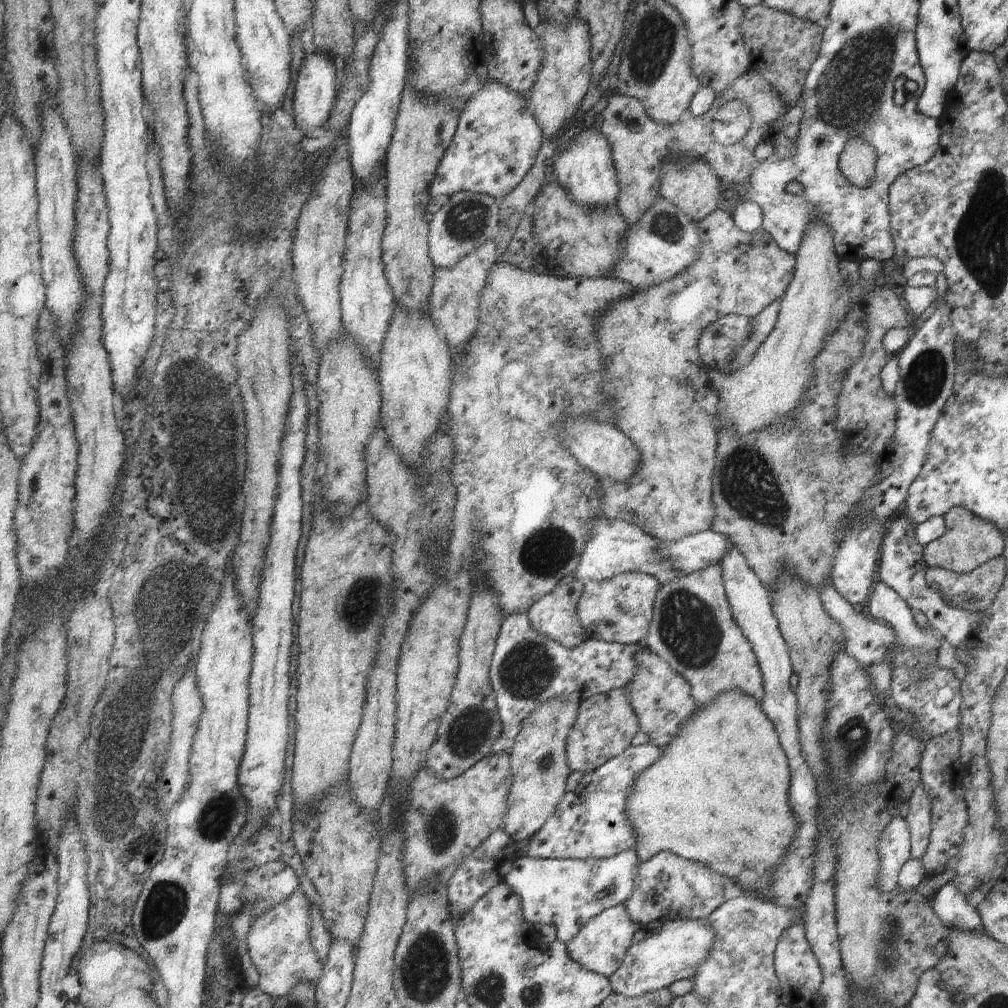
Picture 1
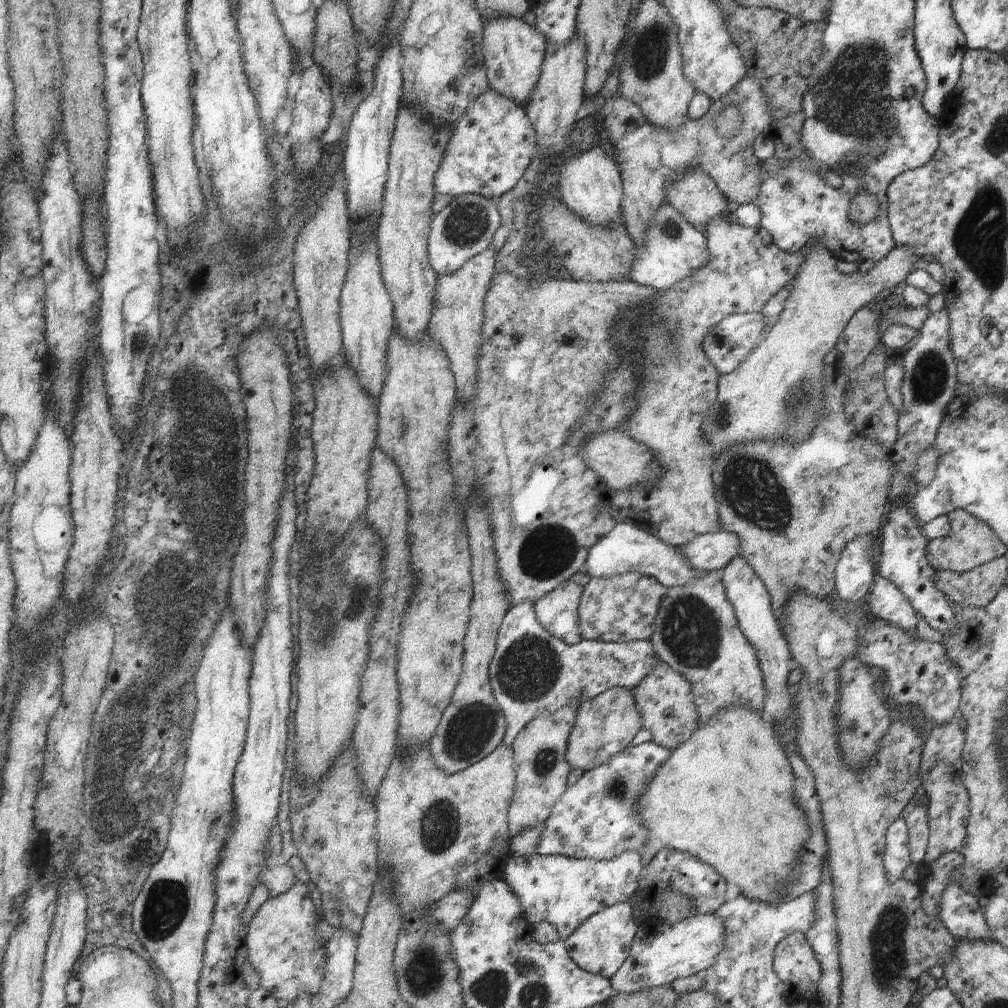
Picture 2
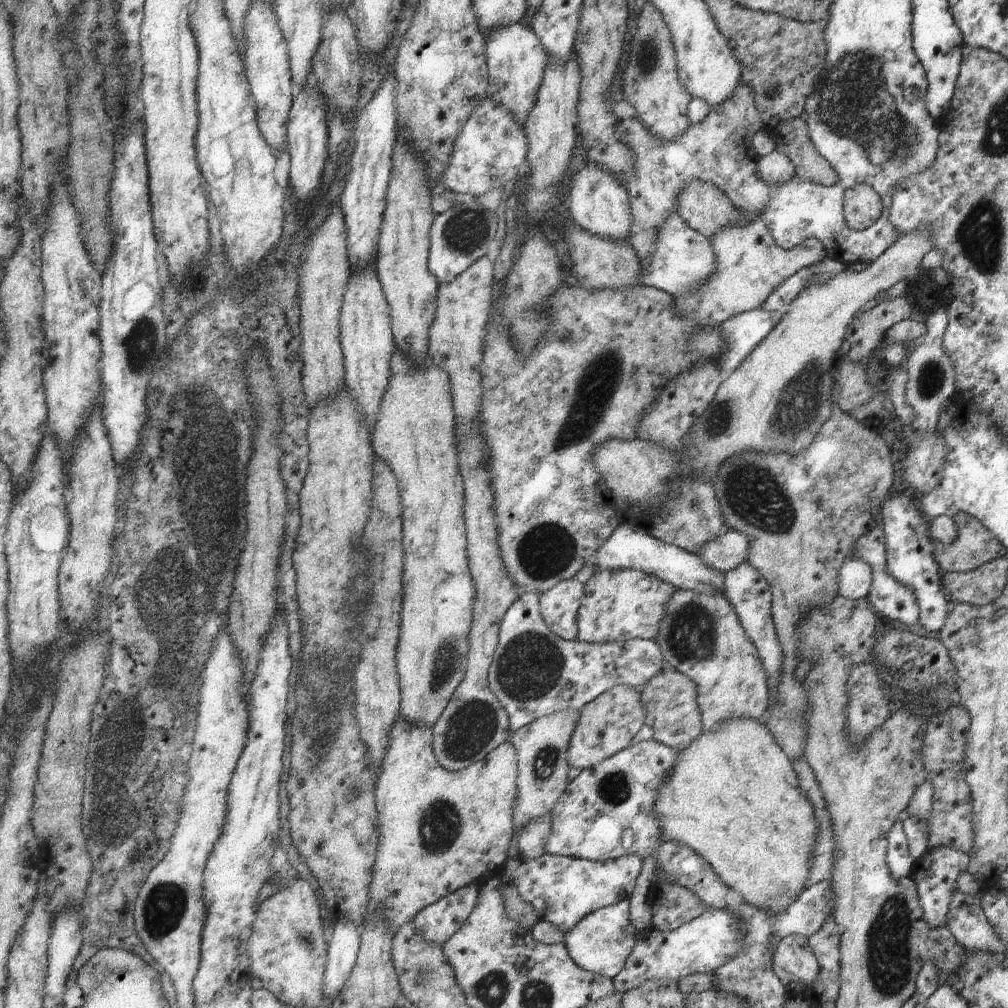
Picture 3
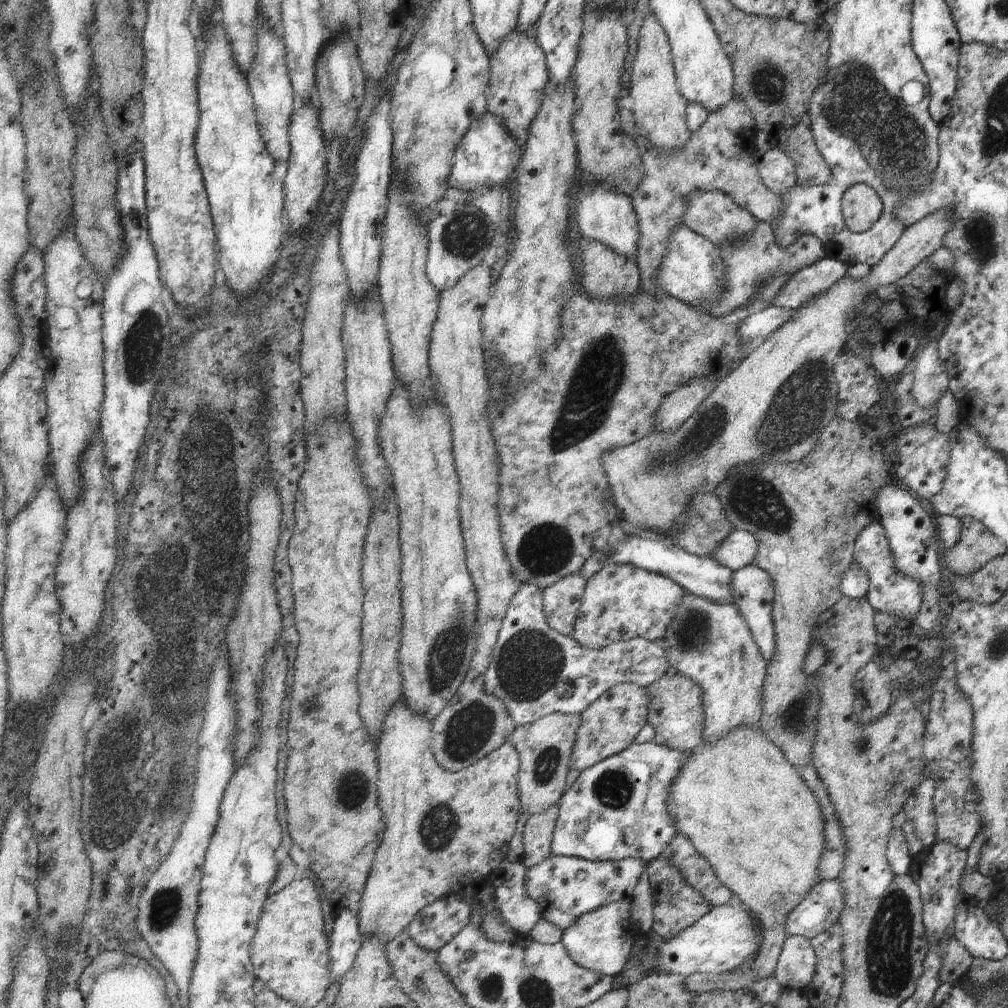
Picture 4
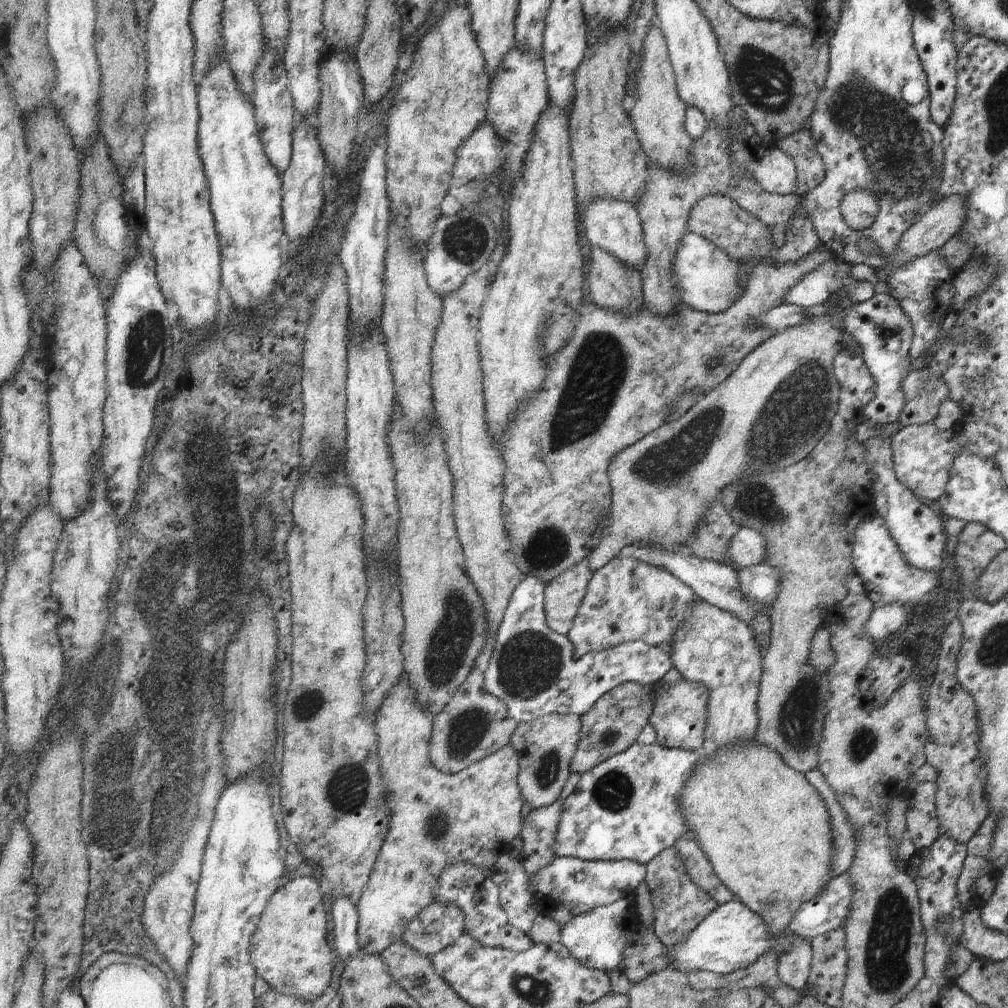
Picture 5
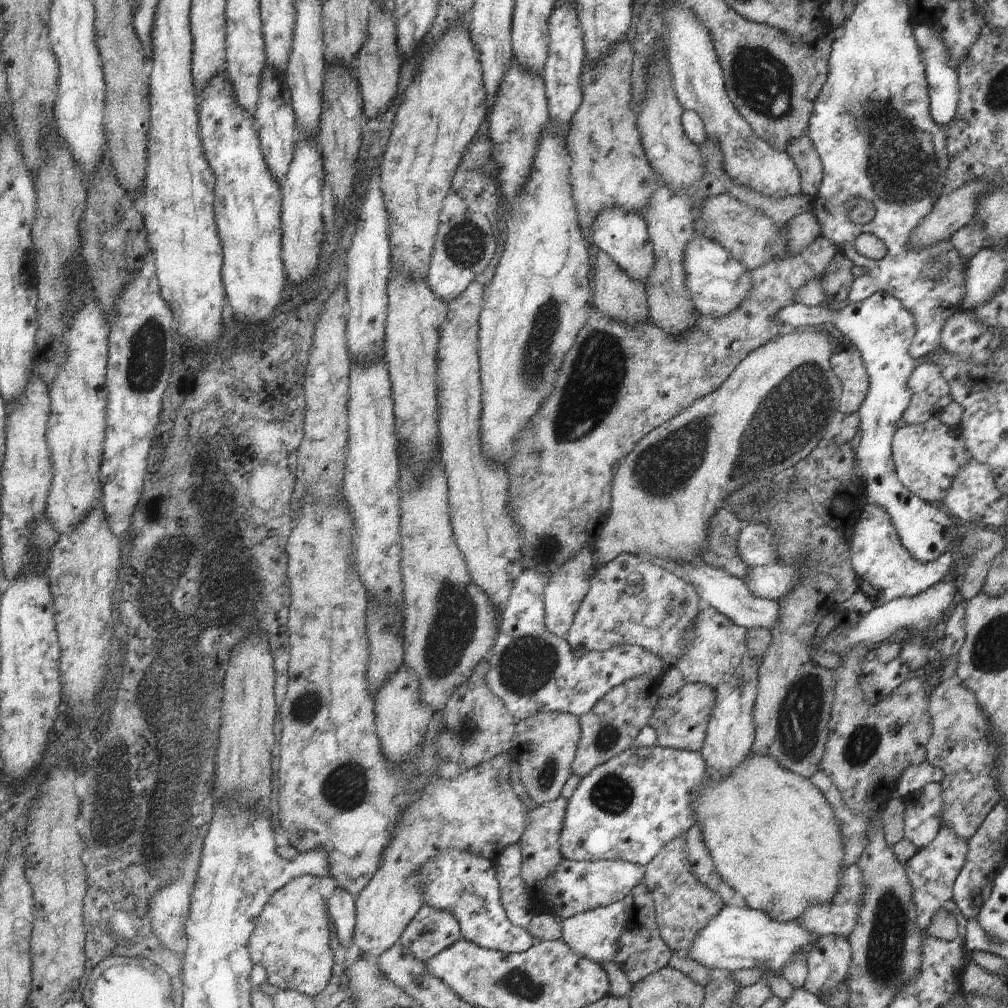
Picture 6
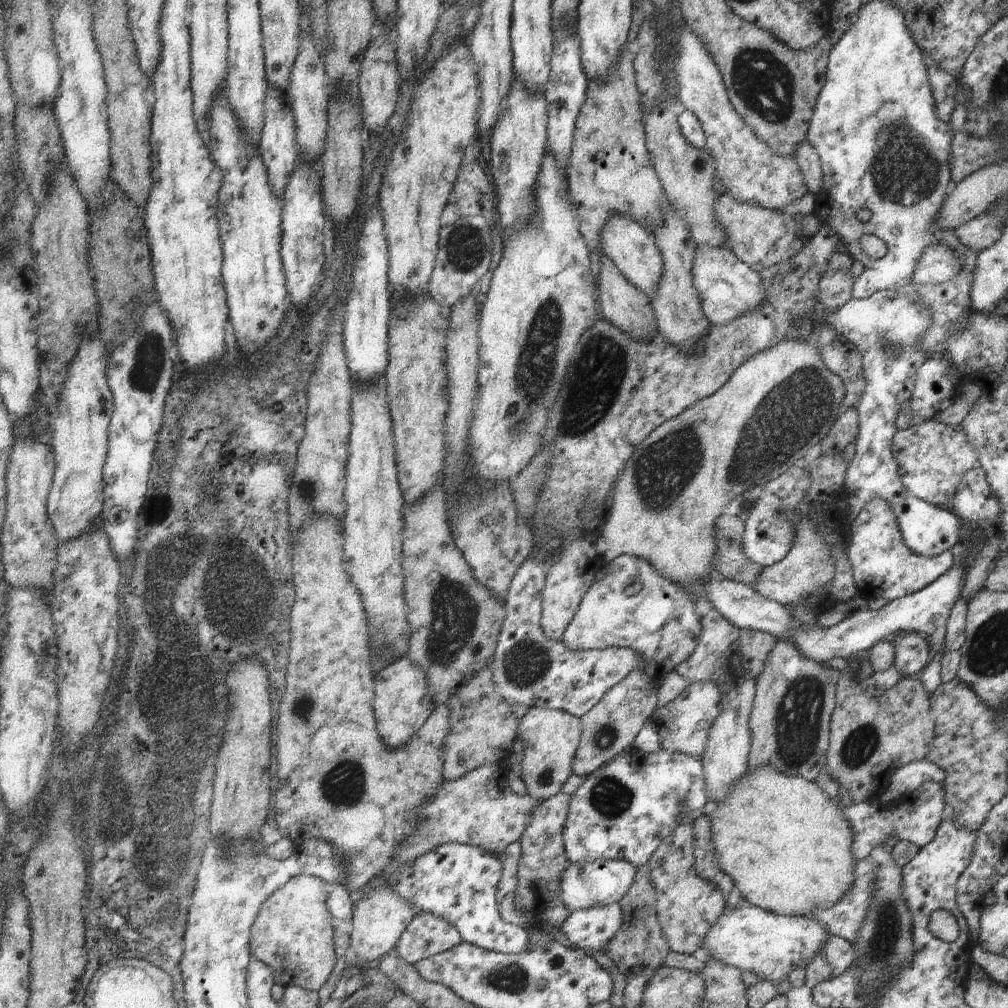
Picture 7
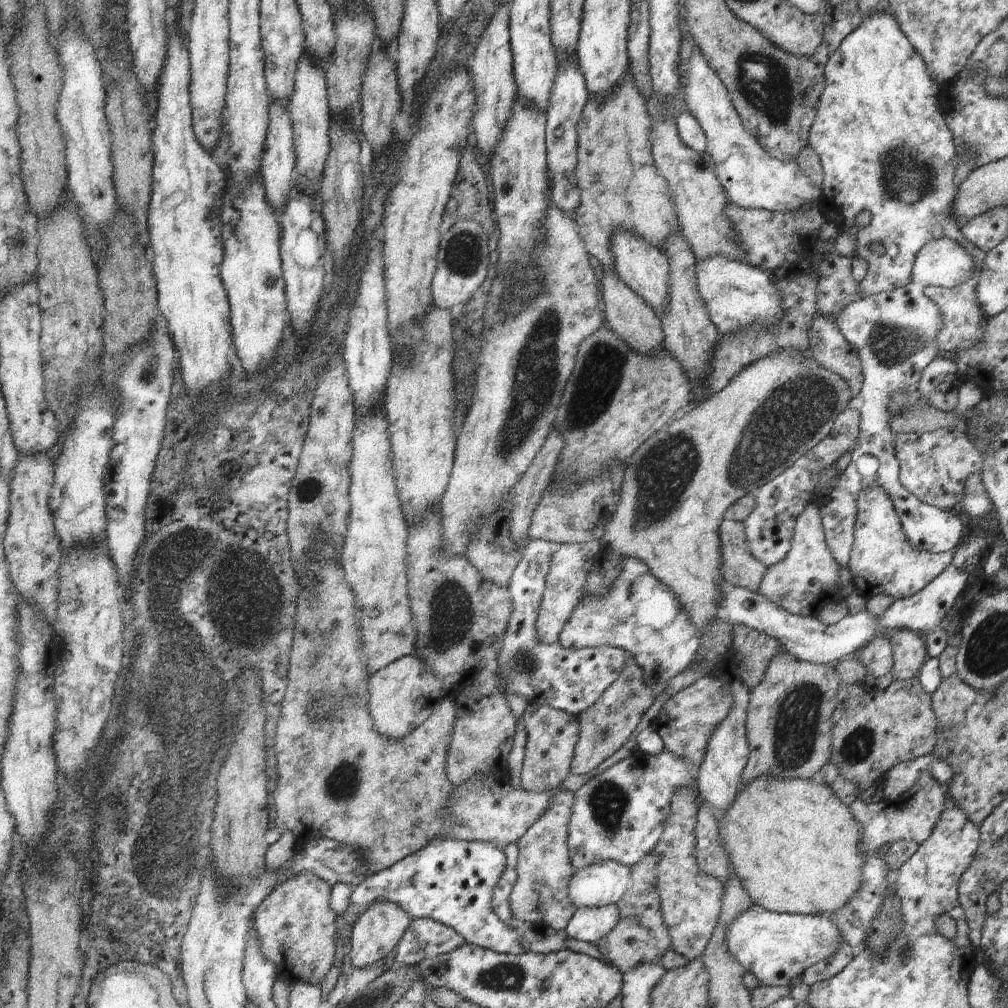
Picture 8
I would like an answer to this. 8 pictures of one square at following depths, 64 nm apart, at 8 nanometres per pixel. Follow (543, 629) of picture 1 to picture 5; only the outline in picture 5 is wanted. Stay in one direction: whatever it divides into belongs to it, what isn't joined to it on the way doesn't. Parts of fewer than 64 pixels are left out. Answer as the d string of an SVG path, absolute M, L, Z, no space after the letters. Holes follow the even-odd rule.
M588 558L577 567L567 570L559 579L551 581L546 586L546 616L547 623L554 632L568 636L574 628L575 618L582 607L582 601L586 597L588 585L594 573L589 569Z

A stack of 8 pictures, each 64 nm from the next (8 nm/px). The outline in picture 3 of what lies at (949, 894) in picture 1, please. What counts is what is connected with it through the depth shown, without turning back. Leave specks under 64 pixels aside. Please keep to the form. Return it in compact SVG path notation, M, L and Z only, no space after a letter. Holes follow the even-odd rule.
M956 887L950 895L944 924L953 939L965 950L973 953L1003 953L1002 945L987 923L980 908L980 899L960 892Z

